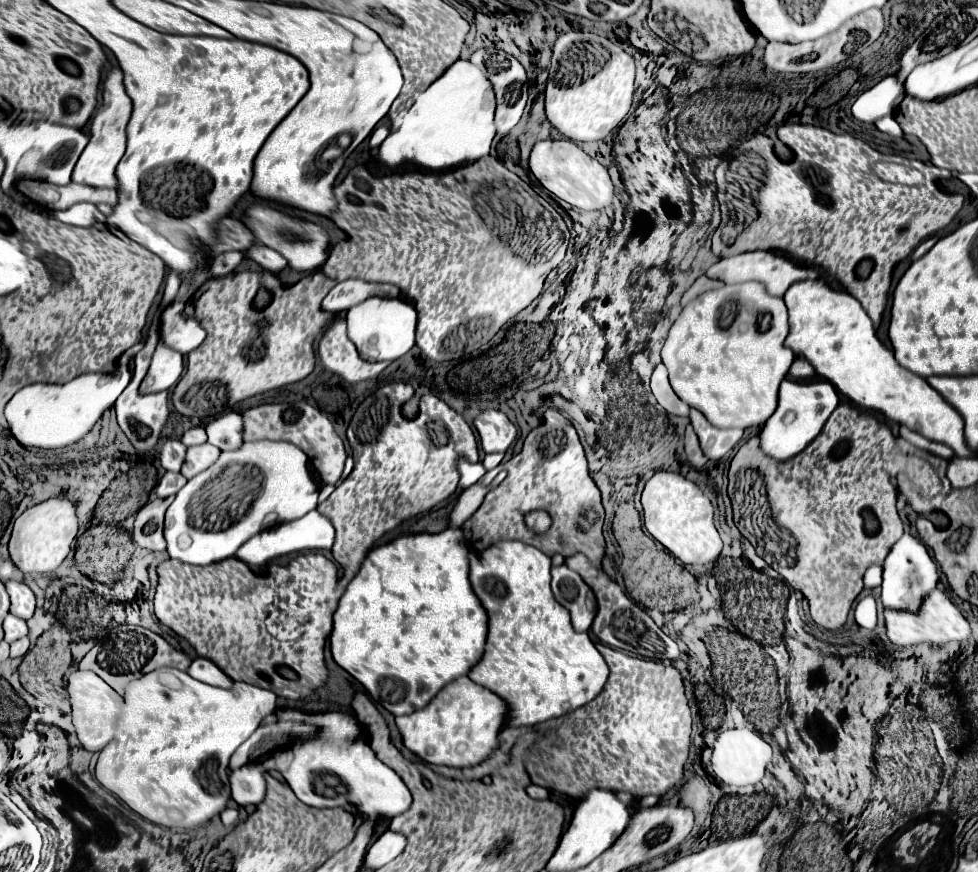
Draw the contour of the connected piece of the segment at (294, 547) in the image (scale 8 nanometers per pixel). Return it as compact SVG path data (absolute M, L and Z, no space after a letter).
M314 509L300 519L280 523L276 527L270 527L268 531L262 531L260 535L254 535L252 539L248 539L248 543L244 543L244 547L240 547L240 551L236 551L236 557L248 565L264 565L266 561L280 557L280 555L288 555L288 553L312 551L312 549L330 549L332 543L334 543L332 523Z

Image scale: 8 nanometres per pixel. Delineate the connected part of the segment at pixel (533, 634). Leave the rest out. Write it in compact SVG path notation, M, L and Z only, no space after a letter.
M500 541L500 543L496 543L496 545L488 547L486 551L482 551L480 555L478 555L478 553L470 553L470 581L472 581L474 593L478 595L478 599L480 599L482 605L484 605L484 609L488 611L488 641L486 641L486 651L484 651L482 661L468 673L468 677L470 677L474 683L478 683L478 685L490 689L492 693L496 693L498 697L504 699L504 703L506 703L506 707L508 707L508 715L506 715L506 717L508 717L508 721L506 721L508 727L536 725L536 723L548 721L548 719L552 719L552 717L560 717L560 715L562 715L562 703L568 701L568 703L572 705L572 709L578 709L578 707L590 703L590 701L604 689L604 685L606 685L606 681L608 681L610 669L608 669L608 665L606 665L606 661L604 661L604 657L602 657L602 653L596 649L596 643L590 639L590 635L588 635L588 633L576 633L576 631L572 629L568 609L564 609L564 607L554 599L554 595L552 595L552 591L550 591L550 557L548 557L548 555L544 555L544 553L538 551L536 547L526 545L526 543L522 543L522 541Z

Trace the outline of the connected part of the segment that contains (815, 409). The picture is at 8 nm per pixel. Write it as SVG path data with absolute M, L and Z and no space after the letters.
M784 379L778 393L778 407L774 415L764 423L764 429L760 433L760 449L776 461L790 461L820 435L824 423L838 407L838 403L840 397L828 381L798 383L798 381Z

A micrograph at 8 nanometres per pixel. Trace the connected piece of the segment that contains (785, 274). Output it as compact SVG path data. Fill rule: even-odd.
M752 251L752 253L742 253L742 255L720 259L718 263L714 263L706 271L706 275L710 279L718 279L718 281L724 281L724 283L730 283L730 285L732 283L746 283L746 281L760 281L760 283L766 285L766 291L770 295L784 297L784 293L788 291L788 287L792 283L818 277L818 269L814 269L814 267L798 267L798 265L790 263L788 259L784 259L784 257L778 257L772 251Z

